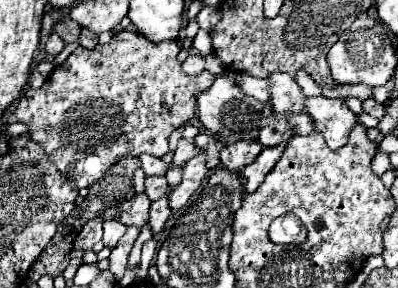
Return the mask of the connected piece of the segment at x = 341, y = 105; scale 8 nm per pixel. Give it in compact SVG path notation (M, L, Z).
M317 96L317 98L307 98L305 110L313 118L315 130L319 130L325 136L329 148L337 150L347 144L349 132L357 124L357 120L345 102Z

